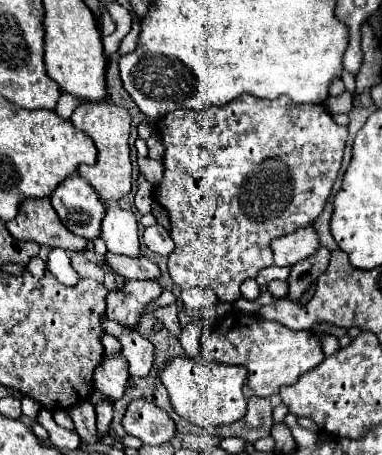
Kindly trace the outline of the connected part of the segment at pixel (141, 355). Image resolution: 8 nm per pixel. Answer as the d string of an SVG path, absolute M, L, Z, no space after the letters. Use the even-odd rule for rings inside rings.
M103 315L103 331L117 337L121 347L123 347L123 357L129 361L129 373L131 375L147 375L151 365L153 365L153 345L143 339L137 331L123 327L115 321L109 321L107 315Z

